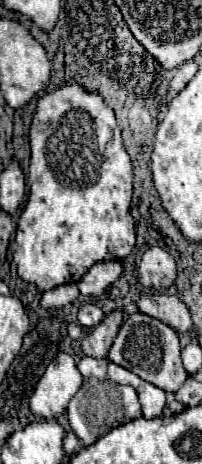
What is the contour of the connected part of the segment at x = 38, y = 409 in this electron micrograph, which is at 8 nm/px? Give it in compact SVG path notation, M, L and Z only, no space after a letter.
M58 353L58 357L48 365L46 373L38 381L32 397L30 411L38 419L56 419L60 417L74 393L82 385L82 375L74 359L68 353Z

